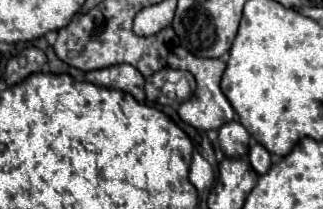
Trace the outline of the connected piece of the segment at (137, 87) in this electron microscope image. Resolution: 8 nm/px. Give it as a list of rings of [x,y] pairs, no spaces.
[[[114,65],[98,71],[86,73],[86,79],[100,87],[114,87],[130,93],[138,103],[144,101],[144,77],[136,67],[130,65]]]

